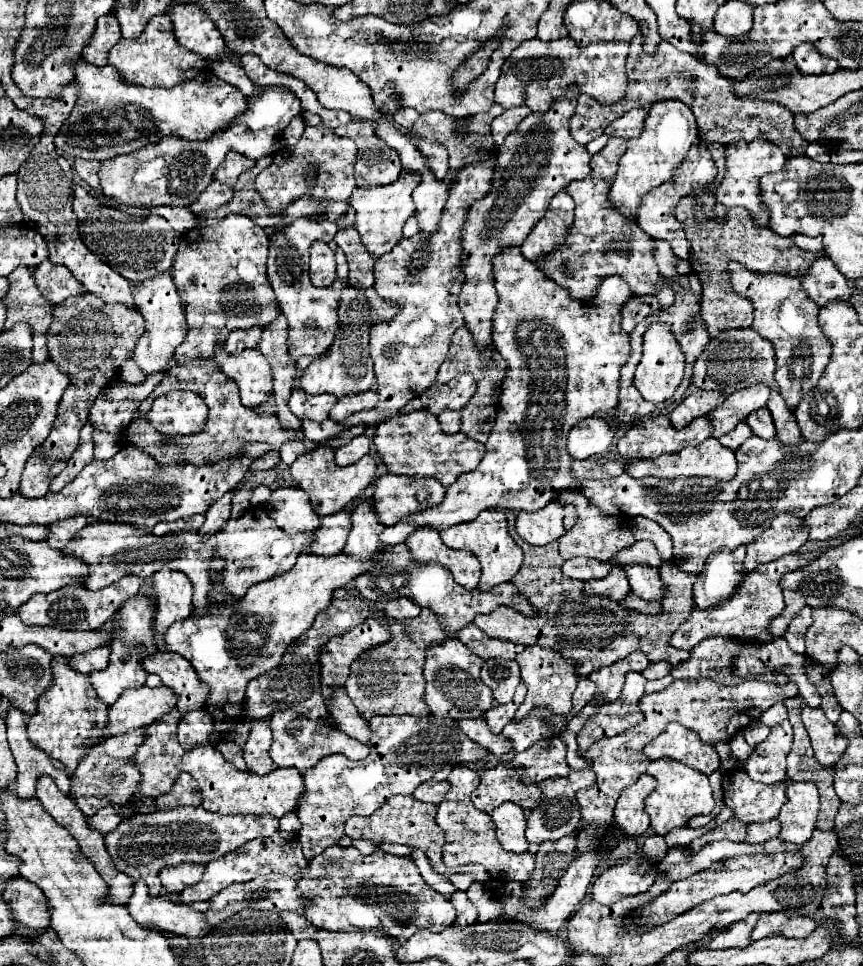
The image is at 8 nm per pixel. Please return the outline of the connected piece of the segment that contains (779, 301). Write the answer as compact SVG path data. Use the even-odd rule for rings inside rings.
M731 261L729 263L729 281L737 293L753 301L755 319L751 327L773 343L775 355L777 355L775 381L789 409L795 409L801 397L817 385L831 357L831 345L817 321L819 307L807 297L807 293L803 293L797 277L779 275L779 273L757 275L757 273L747 271L737 261Z

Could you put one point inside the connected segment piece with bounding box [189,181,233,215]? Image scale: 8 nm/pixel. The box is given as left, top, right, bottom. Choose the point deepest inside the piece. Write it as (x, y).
(217, 194)

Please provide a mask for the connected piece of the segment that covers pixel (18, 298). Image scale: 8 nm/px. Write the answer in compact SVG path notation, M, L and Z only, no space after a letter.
M19 267L8 277L9 290L3 303L7 305L7 323L5 329L11 329L15 323L25 321L33 327L33 363L43 363L49 359L47 353L47 329L51 325L53 307L39 293L31 269Z

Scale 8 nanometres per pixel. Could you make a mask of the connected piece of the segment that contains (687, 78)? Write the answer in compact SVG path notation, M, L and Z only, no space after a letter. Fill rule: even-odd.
M637 33L635 39L631 41L631 51L627 59L627 73L629 73L629 89L625 99L613 103L613 105L603 105L603 107L593 107L593 99L587 95L579 95L579 103L575 109L575 115L571 117L571 137L579 145L587 145L591 139L603 135L603 129L619 119L623 113L635 109L635 107L645 107L655 101L663 99L681 99L689 105L693 105L697 123L699 123L699 135L701 139L709 143L721 143L729 145L737 139L745 141L757 141L757 139L767 139L783 151L785 157L799 157L805 155L807 141L799 137L799 133L793 127L793 113L787 111L787 107L779 103L769 103L769 101L753 101L753 99L737 99L731 81L727 77L721 77L715 67L699 61L697 57L683 53L669 45L667 41L659 43L659 49L655 53L643 53L641 41L643 35Z

